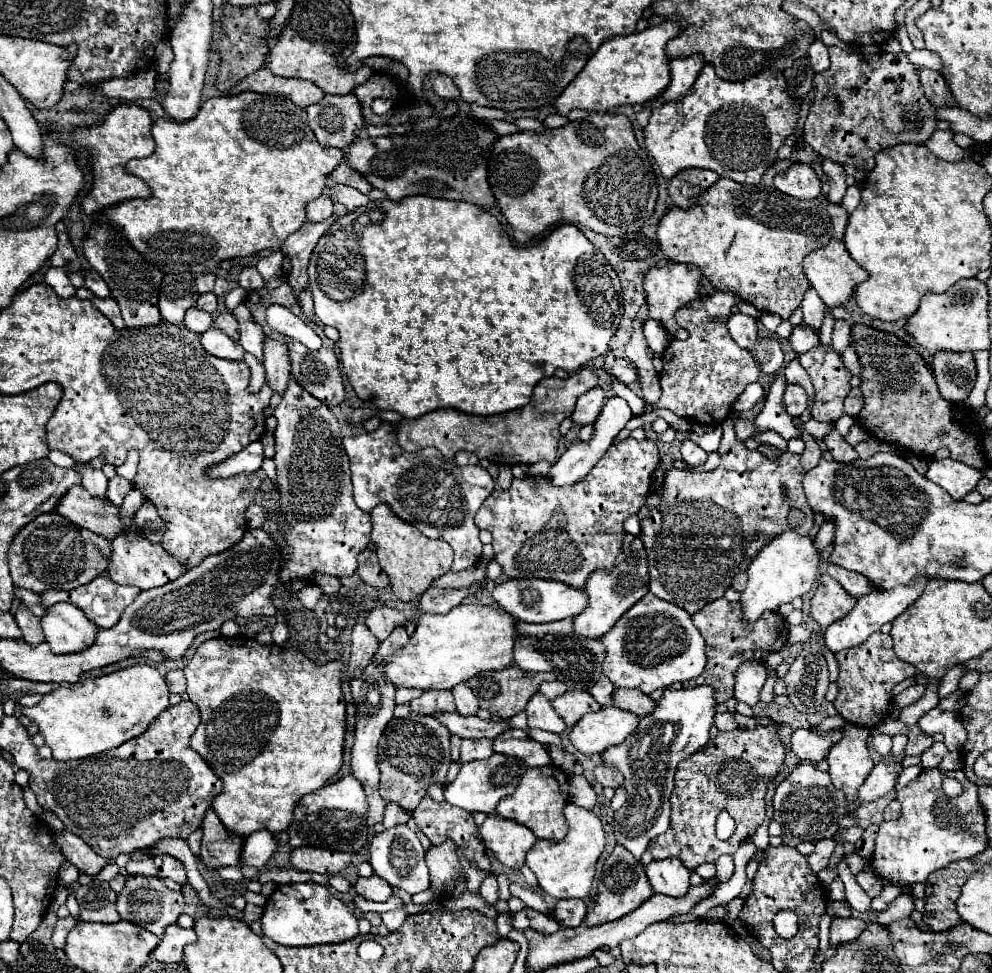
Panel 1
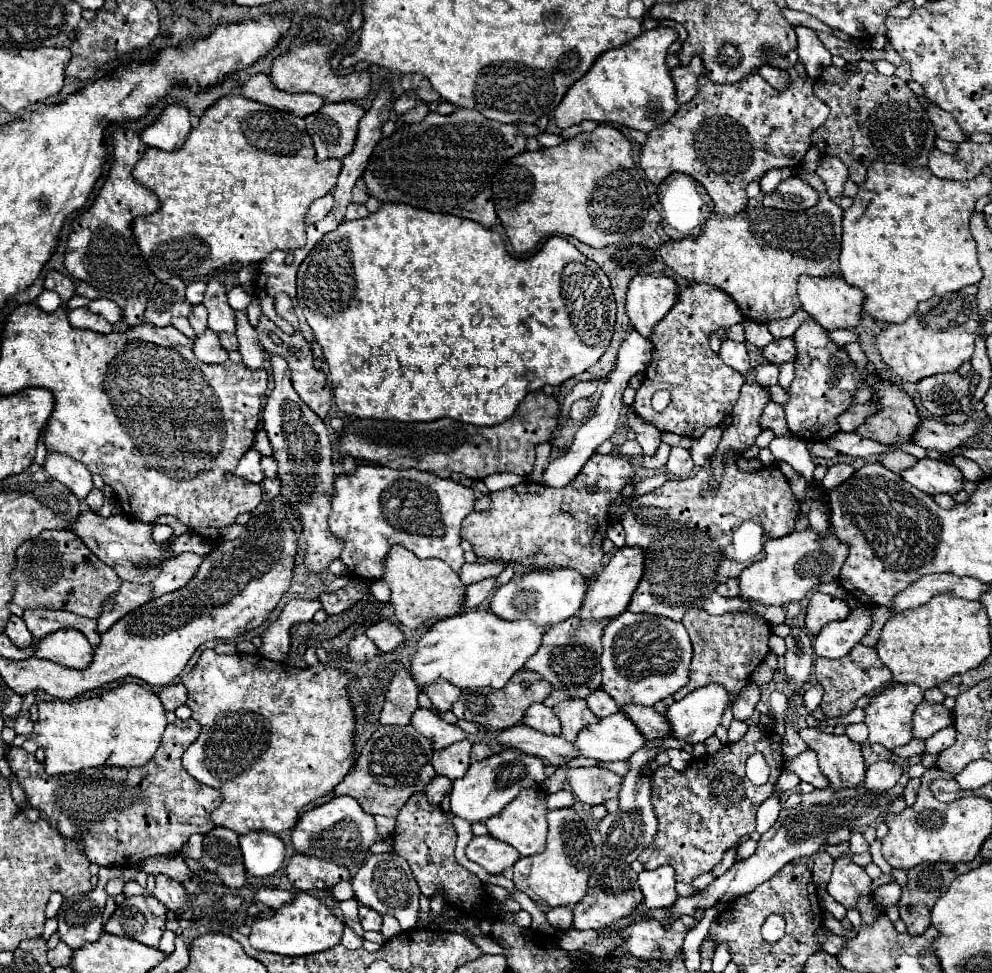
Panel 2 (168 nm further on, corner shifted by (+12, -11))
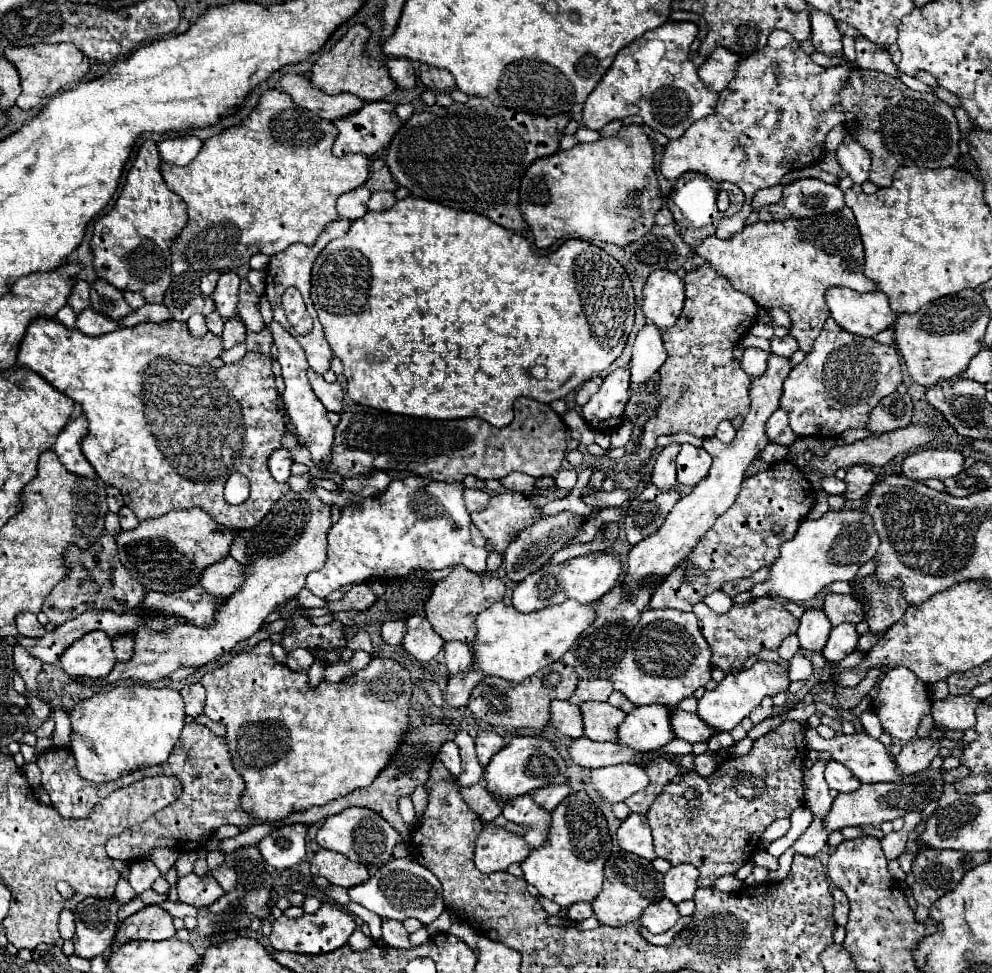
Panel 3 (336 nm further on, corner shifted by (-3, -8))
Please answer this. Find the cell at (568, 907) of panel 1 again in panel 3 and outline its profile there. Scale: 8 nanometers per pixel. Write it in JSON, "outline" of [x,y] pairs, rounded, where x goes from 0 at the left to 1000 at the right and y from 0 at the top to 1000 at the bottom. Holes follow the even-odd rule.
{"outline":[[[592,927],[578,929],[578,931],[574,931],[574,935],[572,935],[572,941],[574,941],[578,948],[586,948],[586,946],[590,946],[590,943],[598,941],[596,929],[592,929]]]}

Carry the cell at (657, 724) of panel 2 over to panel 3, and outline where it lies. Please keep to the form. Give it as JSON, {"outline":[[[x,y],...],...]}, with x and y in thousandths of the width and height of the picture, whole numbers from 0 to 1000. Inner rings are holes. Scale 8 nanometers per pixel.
{"outline":[[[676,728],[676,748],[680,758],[689,758],[697,765],[713,763],[721,752],[699,732],[689,732],[686,728]]]}

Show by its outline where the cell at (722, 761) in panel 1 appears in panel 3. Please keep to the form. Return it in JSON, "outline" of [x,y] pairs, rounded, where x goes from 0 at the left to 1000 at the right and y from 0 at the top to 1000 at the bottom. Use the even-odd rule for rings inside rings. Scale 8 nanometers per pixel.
{"outline":[[[793,740],[785,748],[773,752],[759,763],[759,769],[751,777],[733,779],[717,798],[707,798],[701,791],[682,795],[674,806],[668,808],[668,816],[656,826],[652,841],[660,861],[662,882],[680,888],[699,888],[705,894],[705,913],[717,911],[725,900],[739,898],[747,892],[761,876],[769,853],[785,841],[795,841],[797,835],[809,828],[809,795],[807,785],[814,779],[814,769],[809,763],[809,744]]]}

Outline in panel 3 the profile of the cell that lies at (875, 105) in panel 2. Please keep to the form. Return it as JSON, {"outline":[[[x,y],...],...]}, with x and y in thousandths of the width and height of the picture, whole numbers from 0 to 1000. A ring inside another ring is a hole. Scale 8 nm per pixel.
{"outline":[[[860,70],[846,99],[852,115],[850,129],[878,158],[876,185],[886,193],[898,191],[900,177],[906,171],[953,173],[963,171],[969,160],[961,111],[939,95],[922,95],[904,78],[886,72]]]}

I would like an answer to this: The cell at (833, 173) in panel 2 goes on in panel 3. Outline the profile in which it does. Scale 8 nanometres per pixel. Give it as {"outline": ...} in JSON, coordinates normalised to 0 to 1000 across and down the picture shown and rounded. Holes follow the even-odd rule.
{"outline":[[[852,140],[852,144],[844,152],[844,164],[846,164],[850,177],[860,185],[860,189],[874,187],[878,162],[876,162],[874,154],[870,154],[858,140]]]}

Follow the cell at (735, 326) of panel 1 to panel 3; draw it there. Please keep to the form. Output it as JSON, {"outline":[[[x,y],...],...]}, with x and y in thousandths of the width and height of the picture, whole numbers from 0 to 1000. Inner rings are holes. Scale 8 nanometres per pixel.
{"outline":[[[751,358],[749,368],[747,368],[747,378],[757,388],[765,388],[773,378],[773,362],[769,362],[765,358]]]}

